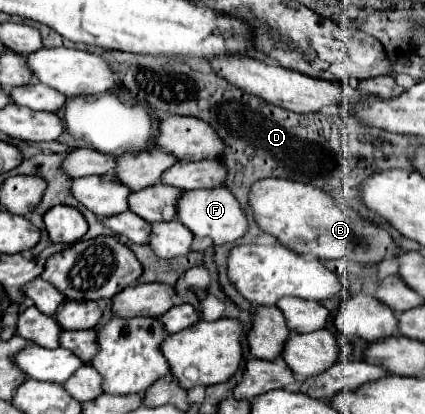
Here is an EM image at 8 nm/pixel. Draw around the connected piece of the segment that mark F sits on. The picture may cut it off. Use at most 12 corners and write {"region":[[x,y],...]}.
{"region":[[227,187],[185,191],[177,217],[195,237],[235,243],[249,231]]}

